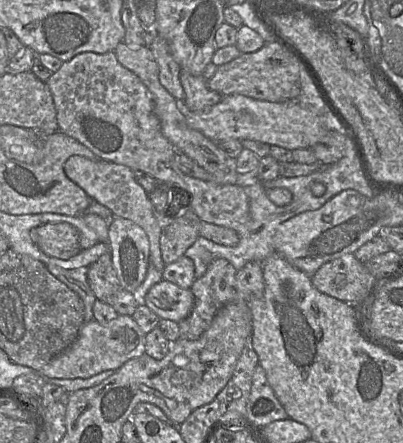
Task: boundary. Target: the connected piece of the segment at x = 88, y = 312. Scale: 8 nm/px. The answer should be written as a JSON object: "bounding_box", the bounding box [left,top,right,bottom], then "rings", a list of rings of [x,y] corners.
{"bounding_box":[47,264,97,323],"rings":[[[48,264],[47,268],[51,274],[77,293],[82,299],[85,307],[84,323],[94,320],[93,304],[97,298],[88,282],[88,267],[63,269],[57,265]]]}

